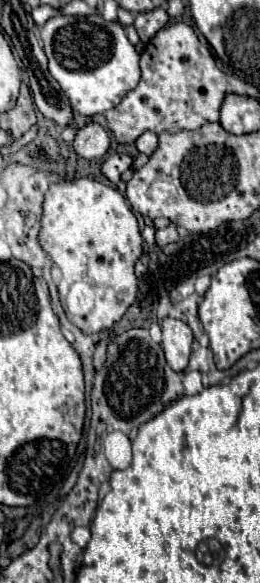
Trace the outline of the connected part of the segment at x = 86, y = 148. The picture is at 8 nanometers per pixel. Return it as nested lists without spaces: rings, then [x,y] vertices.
[[[90,122],[88,126],[76,132],[76,138],[72,144],[74,144],[76,154],[86,160],[102,158],[110,148],[110,134],[100,124]]]

